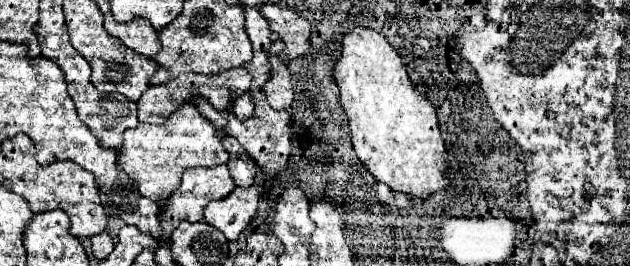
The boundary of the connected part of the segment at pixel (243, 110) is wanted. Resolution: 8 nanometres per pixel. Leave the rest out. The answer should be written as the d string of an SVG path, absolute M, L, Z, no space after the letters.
M246 93L234 102L234 114L238 120L248 120L254 116L255 106L252 102L251 96Z

